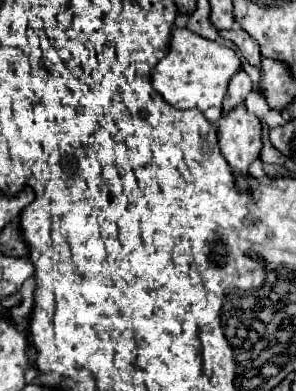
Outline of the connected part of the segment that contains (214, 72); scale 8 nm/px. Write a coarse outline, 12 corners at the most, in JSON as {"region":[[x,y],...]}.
{"region":[[173,29],[153,85],[175,109],[219,107],[241,59]]}

